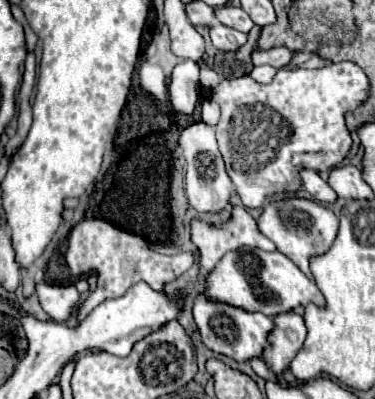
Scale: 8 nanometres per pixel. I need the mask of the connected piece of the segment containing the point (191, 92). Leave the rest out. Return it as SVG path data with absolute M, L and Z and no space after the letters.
M195 61L175 65L169 83L169 99L177 113L193 115L199 99L199 65Z

